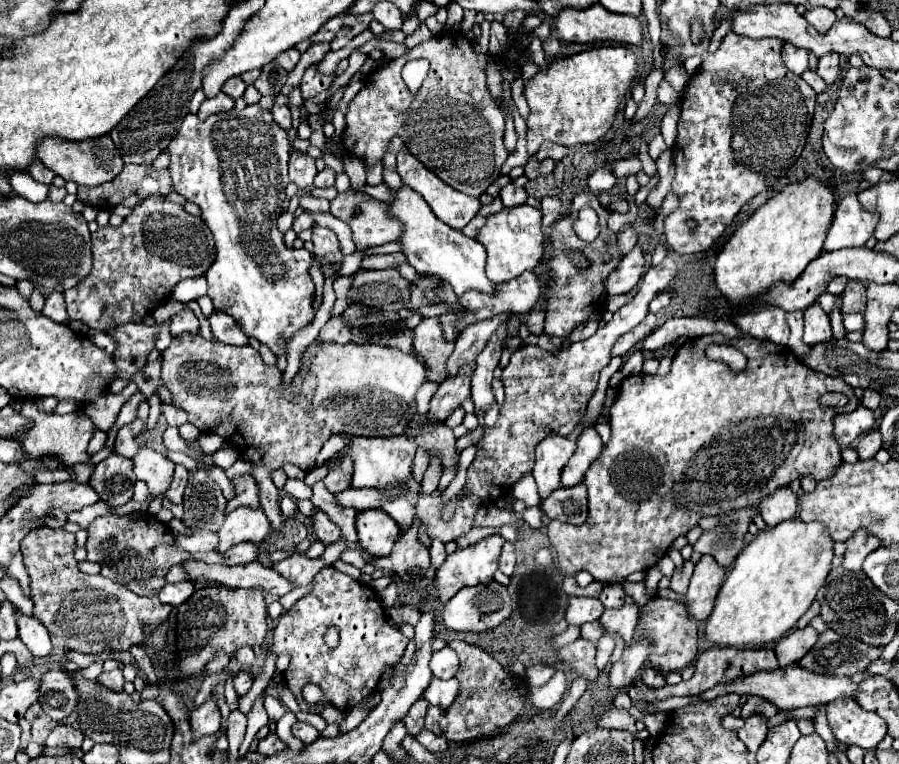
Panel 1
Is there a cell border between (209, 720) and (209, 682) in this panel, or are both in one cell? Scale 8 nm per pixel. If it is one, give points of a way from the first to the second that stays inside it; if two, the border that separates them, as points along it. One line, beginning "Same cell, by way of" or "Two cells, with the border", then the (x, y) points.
Two cells, with the border (191, 708), (198, 709), (213, 695)

